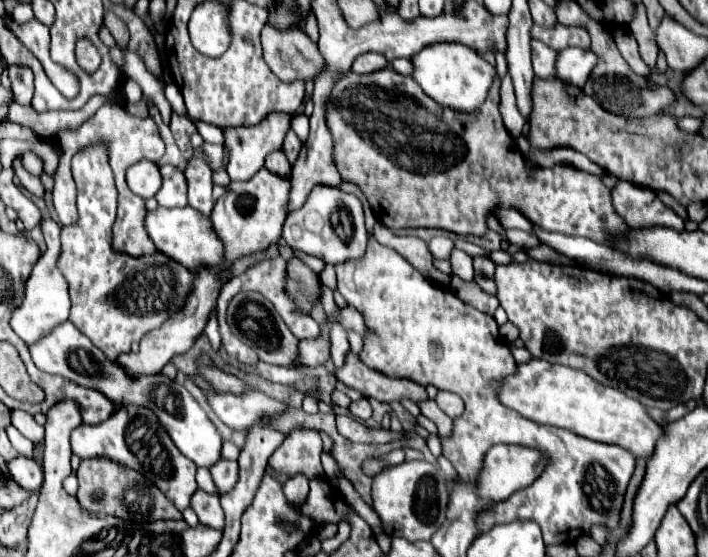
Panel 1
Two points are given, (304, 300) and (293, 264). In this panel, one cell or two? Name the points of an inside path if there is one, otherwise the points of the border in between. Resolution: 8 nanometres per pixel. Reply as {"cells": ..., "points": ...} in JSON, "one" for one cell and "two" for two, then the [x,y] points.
{"cells":"one","points":[[308,282]]}

